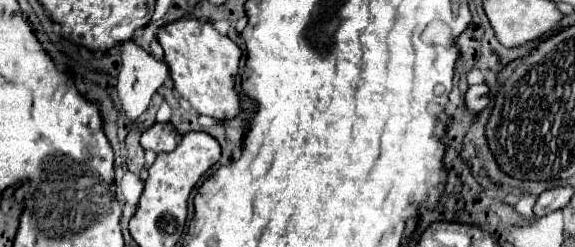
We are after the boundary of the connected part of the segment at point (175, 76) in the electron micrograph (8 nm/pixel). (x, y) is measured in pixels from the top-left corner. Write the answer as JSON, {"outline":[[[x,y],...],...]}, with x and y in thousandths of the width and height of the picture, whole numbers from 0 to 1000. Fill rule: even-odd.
{"outline":[[[343,73],[304,81],[277,113],[273,170],[287,202],[287,259],[294,267],[304,364],[346,462],[367,470],[374,486],[398,486],[419,453],[416,389],[409,372],[419,194],[395,146],[381,138],[367,89],[350,89]]]}

